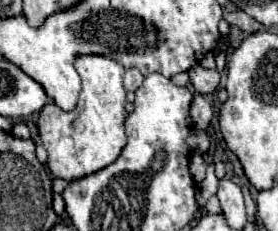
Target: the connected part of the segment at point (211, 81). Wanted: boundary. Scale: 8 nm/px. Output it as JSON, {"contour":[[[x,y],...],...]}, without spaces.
{"contour":[[[195,65],[187,73],[189,73],[191,85],[195,87],[197,93],[207,95],[207,93],[217,91],[217,87],[219,87],[219,71],[217,69],[205,69],[201,65]]]}

